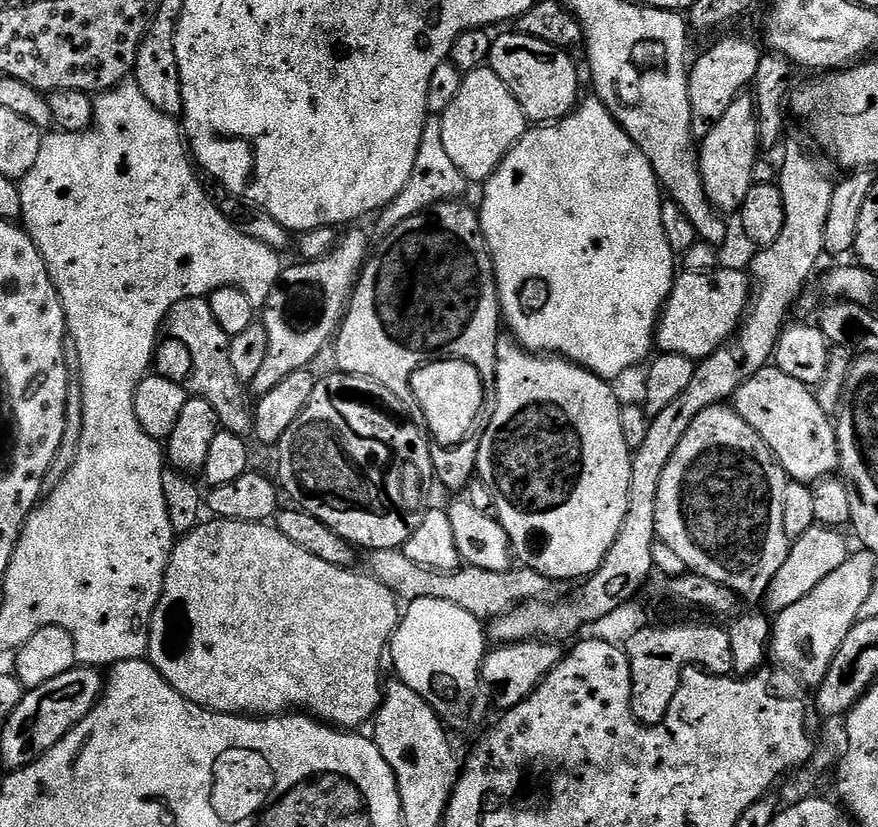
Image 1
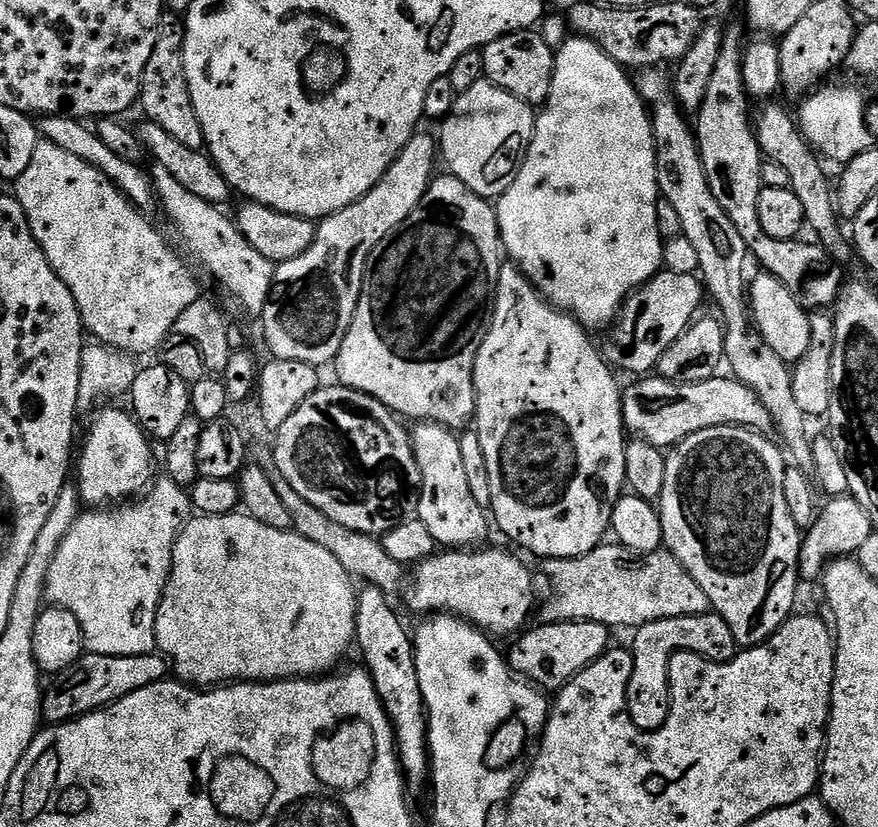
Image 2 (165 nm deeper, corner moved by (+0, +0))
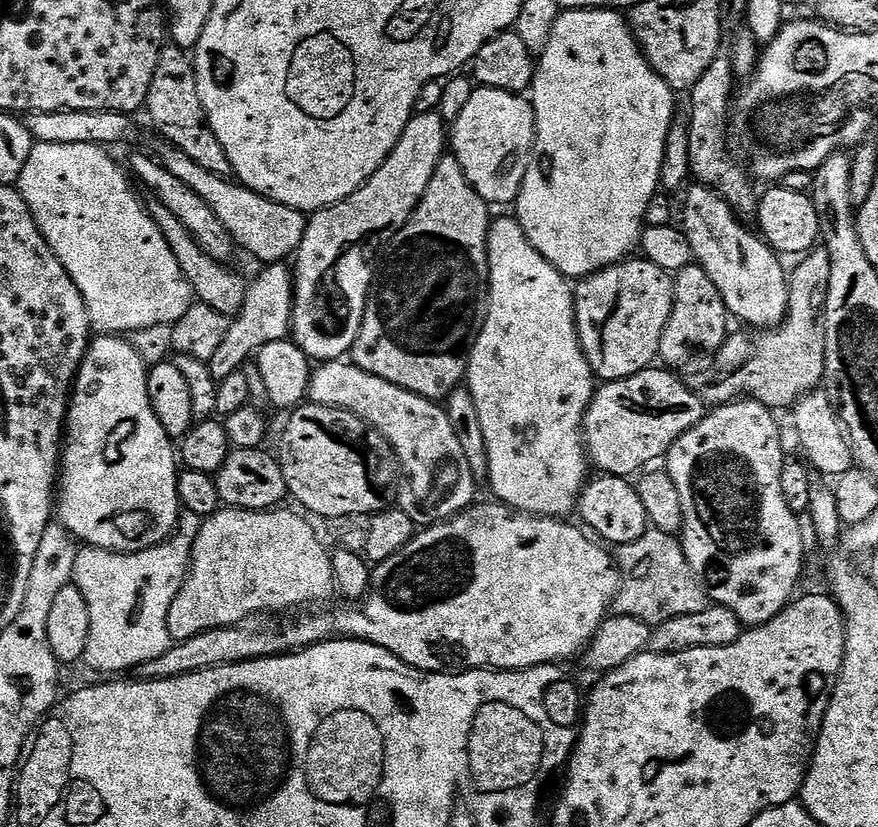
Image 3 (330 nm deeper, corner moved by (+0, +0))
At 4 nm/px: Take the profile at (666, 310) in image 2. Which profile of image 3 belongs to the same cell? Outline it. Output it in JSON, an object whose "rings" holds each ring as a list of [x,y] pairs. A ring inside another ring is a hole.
{"rings":[[[629,258],[585,276],[575,285],[576,332],[593,373],[601,381],[625,380],[657,363],[662,330],[674,310],[672,282],[673,277],[662,266]]]}

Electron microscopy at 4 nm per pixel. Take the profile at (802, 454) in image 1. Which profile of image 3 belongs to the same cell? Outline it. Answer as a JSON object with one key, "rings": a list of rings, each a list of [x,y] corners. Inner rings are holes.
{"rings":[[[653,366],[625,380],[609,380],[597,387],[582,429],[593,469],[600,468],[596,470],[609,476],[635,477],[651,465],[651,460],[663,461],[674,442],[702,422],[706,414],[704,400],[676,376],[667,367]]]}

